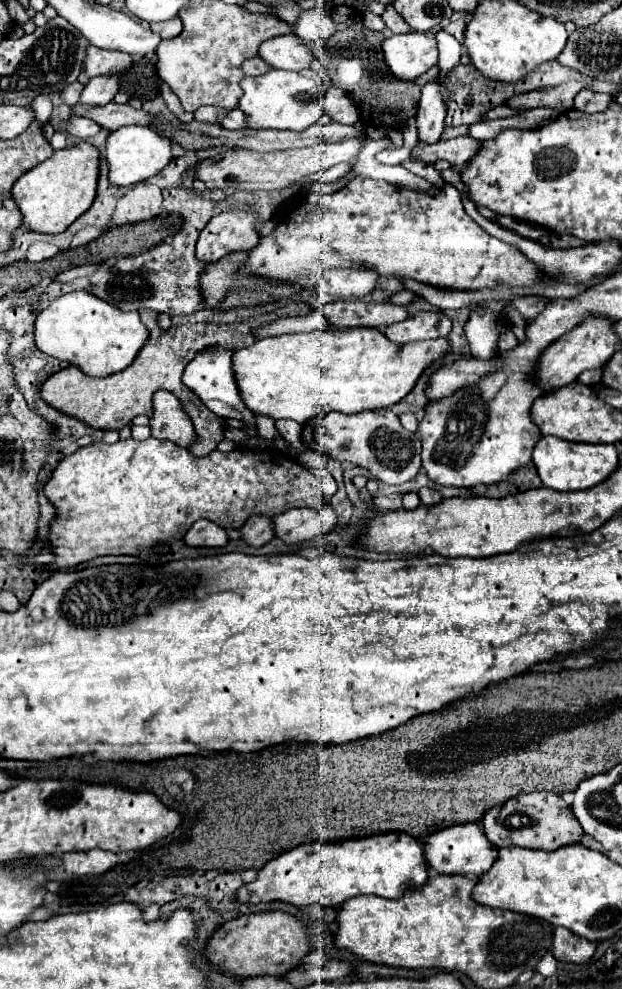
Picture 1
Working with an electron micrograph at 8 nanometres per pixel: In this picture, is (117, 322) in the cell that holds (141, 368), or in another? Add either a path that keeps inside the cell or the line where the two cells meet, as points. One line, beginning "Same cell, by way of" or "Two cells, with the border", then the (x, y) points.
Two cells, with the border (82, 372), (87, 376), (102, 378), (122, 372), (135, 361), (135, 358), (149, 339), (149, 329), (141, 322), (139, 311)

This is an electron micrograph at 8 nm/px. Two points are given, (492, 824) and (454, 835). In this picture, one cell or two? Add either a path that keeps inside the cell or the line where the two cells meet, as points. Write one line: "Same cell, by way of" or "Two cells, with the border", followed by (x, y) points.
Two cells, with the border (481, 826), (482, 831), (485, 833), (486, 839), (489, 840), (491, 844), (494, 844), (494, 847), (497, 847), (498, 849)

